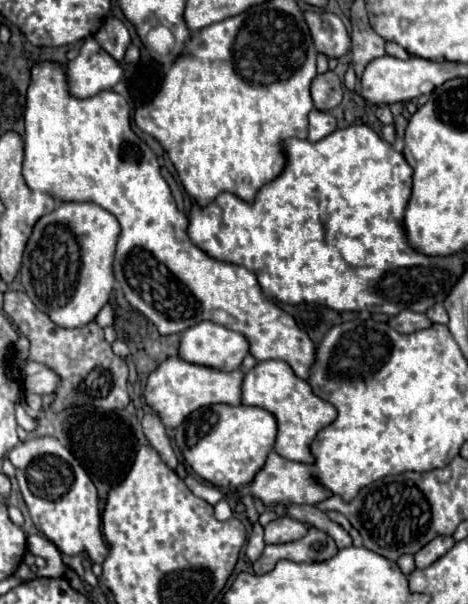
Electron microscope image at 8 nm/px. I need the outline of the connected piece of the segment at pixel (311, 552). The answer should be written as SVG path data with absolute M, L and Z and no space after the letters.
M311 526L309 532L295 542L265 546L261 558L253 564L253 570L255 570L255 574L267 574L275 568L275 564L279 560L323 562L335 554L337 554L337 546L335 546L333 538L327 532Z

